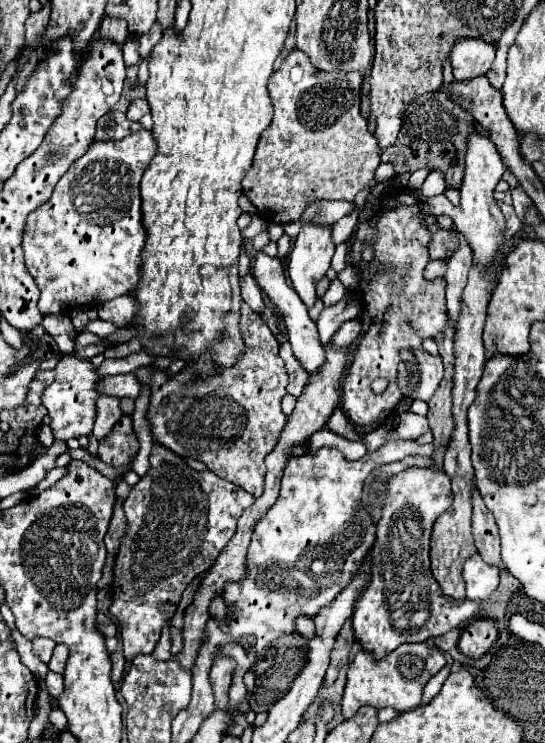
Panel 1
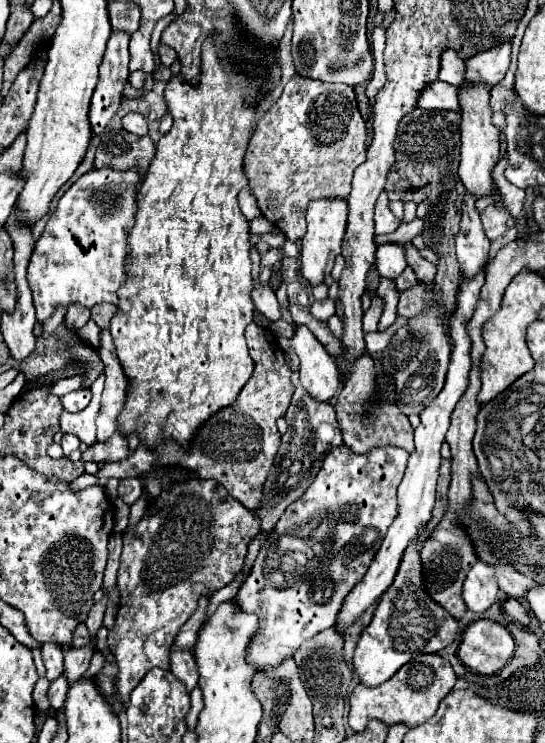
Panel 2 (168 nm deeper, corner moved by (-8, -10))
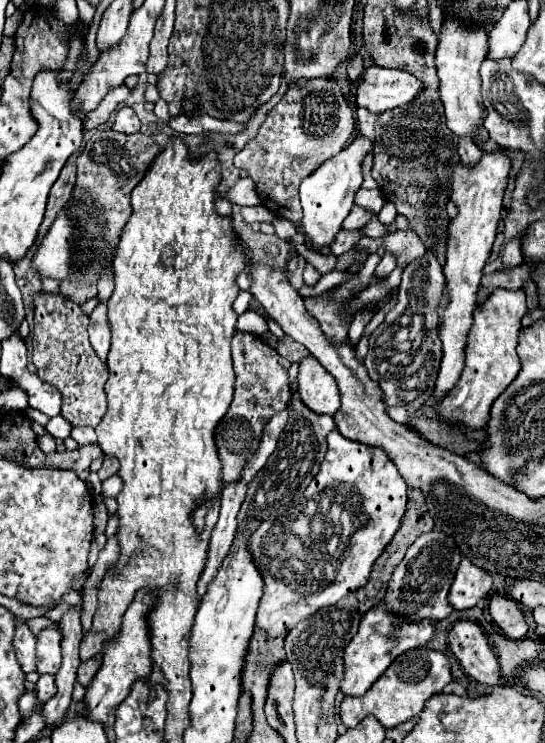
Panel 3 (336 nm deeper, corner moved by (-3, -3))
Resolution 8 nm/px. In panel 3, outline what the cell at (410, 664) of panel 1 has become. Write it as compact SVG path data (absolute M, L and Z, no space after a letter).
M419 647L419 649L411 649L403 655L399 655L391 669L387 669L387 673L383 673L383 677L379 677L379 681L375 681L375 685L371 685L371 689L367 689L365 695L361 697L345 697L341 701L341 721L347 727L357 727L361 723L361 719L365 719L367 715L375 715L383 727L397 727L413 717L417 717L425 705L425 701L435 695L441 693L443 687L451 681L451 663L447 661L447 657L439 651L427 649L427 647Z

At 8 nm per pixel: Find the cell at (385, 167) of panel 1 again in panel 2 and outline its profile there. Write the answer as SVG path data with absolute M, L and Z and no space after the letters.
M388 195L387 200L386 196L380 196L376 202L374 226L376 226L376 234L390 234L400 226L400 220L390 212Z

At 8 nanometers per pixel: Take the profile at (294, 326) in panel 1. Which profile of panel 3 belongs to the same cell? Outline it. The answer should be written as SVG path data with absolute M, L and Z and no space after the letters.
M307 355L299 363L299 395L315 413L335 415L339 409L339 387L335 377L331 377L313 355Z

